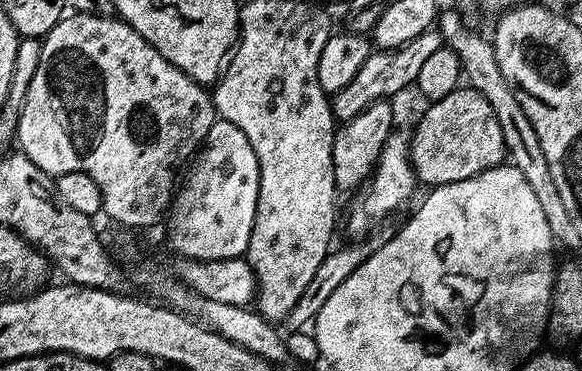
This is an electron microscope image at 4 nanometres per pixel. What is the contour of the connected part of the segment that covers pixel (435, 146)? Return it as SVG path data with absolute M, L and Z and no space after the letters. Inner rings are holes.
M458 86L456 91L429 103L426 108L417 128L411 131L409 141L409 159L418 184L429 183L430 188L442 187L475 177L481 171L506 162L503 129L499 129L499 121L495 121L489 102L474 87Z

